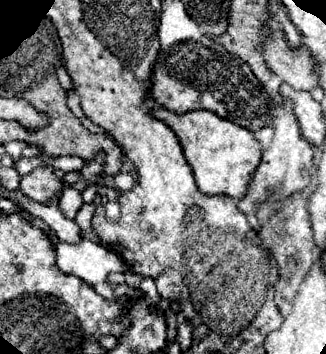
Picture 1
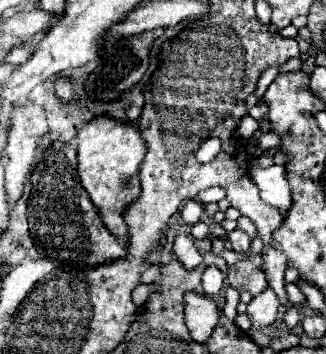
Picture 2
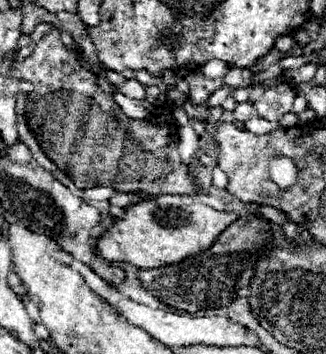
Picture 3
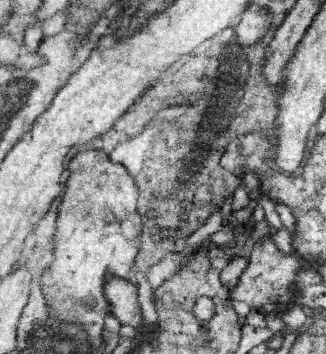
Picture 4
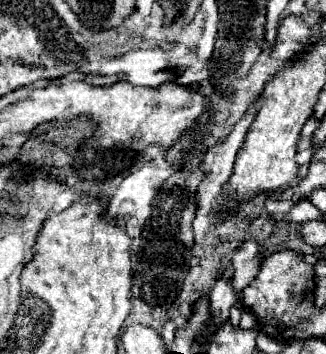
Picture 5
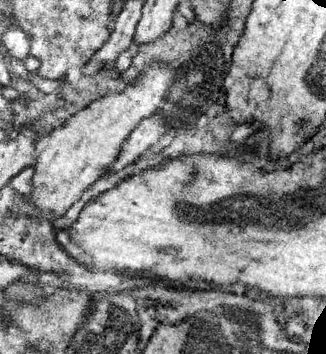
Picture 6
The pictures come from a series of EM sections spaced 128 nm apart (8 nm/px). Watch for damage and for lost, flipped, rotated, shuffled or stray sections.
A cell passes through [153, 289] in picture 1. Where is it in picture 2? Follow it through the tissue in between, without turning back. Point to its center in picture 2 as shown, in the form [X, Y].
[249, 125]

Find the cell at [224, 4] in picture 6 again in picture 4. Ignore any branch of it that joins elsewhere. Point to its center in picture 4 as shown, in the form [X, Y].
[122, 294]

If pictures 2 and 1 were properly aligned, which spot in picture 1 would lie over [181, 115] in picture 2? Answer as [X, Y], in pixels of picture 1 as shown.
[201, 229]

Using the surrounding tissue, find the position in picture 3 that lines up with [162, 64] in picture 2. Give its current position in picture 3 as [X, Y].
[51, 165]

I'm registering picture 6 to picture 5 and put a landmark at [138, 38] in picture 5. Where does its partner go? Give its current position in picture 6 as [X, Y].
[155, 318]

